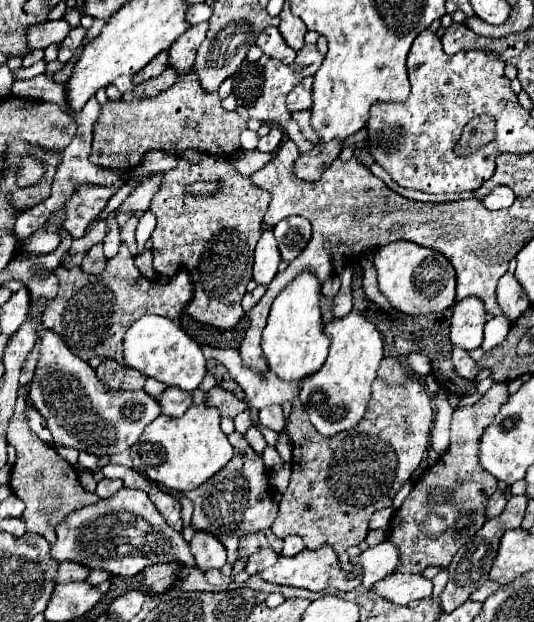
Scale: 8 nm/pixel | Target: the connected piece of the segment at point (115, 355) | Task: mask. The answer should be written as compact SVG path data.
M120 244L118 254L108 258L100 276L86 274L80 268L56 268L52 274L60 280L60 292L44 310L42 326L58 332L66 346L82 360L100 356L126 366L122 356L122 338L130 324L144 314L158 314L176 320L192 296L192 284L186 270L178 270L164 284L146 278L142 280L126 244Z

